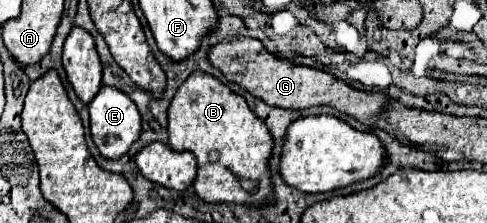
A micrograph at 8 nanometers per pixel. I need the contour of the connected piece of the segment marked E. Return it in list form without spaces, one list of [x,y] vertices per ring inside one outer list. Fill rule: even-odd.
[[[102,87],[94,97],[94,101],[90,103],[90,133],[104,159],[114,161],[126,155],[130,145],[138,141],[142,133],[142,119],[132,99],[114,87]]]

